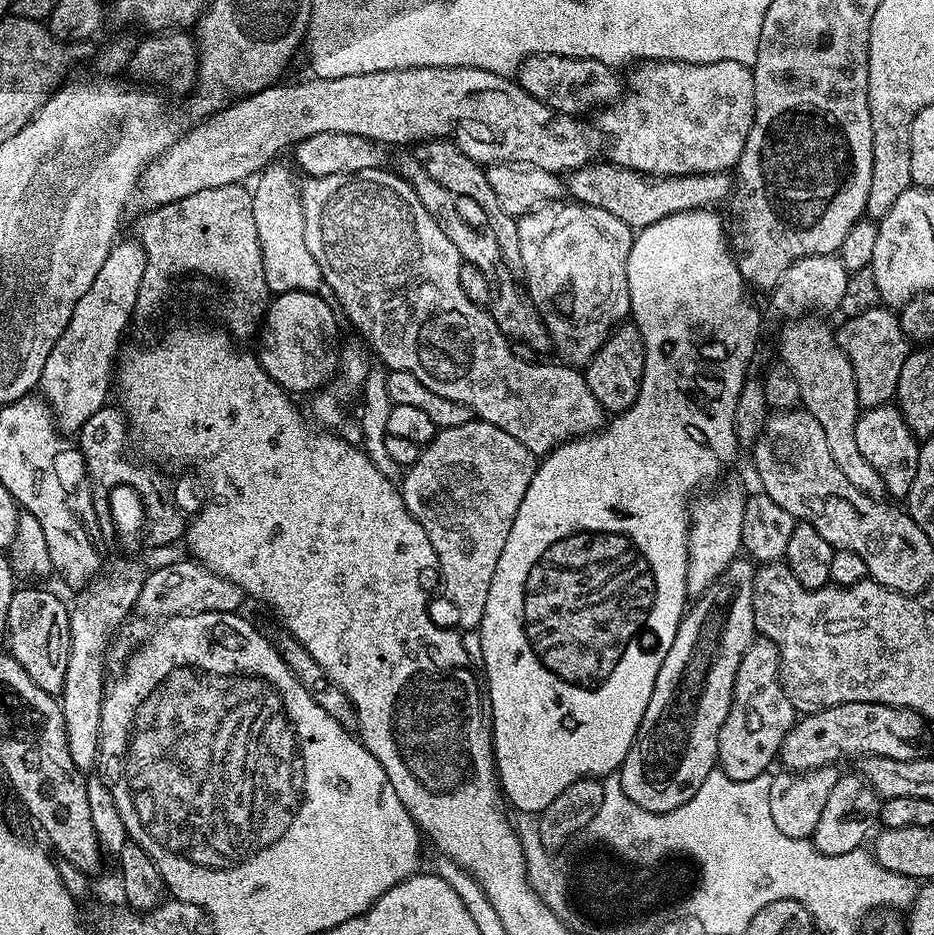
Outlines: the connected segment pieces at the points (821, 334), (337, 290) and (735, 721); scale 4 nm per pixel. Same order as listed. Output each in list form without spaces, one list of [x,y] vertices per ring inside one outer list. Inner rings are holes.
[[[812,314],[792,318],[780,332],[779,359],[798,378],[800,399],[803,407],[814,418],[818,418],[818,426],[826,434],[826,442],[830,445],[830,458],[846,474],[858,490],[868,496],[877,498],[885,495],[882,478],[878,478],[878,470],[862,458],[862,450],[858,450],[858,441],[854,438],[856,419],[862,411],[861,397],[856,394],[856,379],[852,363],[847,354],[841,350],[840,342],[834,328],[824,320],[815,320]]]
[[[387,167],[371,168],[370,170],[358,170],[354,174],[332,174],[326,178],[308,178],[300,184],[300,201],[306,218],[306,246],[310,249],[310,254],[314,254],[314,262],[318,262],[320,274],[326,288],[336,295],[335,303],[344,307],[344,312],[348,315],[348,320],[365,336],[363,339],[376,356],[385,364],[385,369],[393,372],[405,372],[414,374],[426,386],[426,390],[434,390],[434,394],[442,394],[442,398],[450,398],[452,402],[458,402],[472,411],[473,417],[478,420],[485,420],[510,434],[510,438],[518,438],[526,450],[533,452],[536,457],[543,458],[549,452],[553,452],[558,445],[565,440],[571,440],[578,436],[587,436],[590,432],[595,432],[604,427],[606,423],[606,413],[604,408],[590,394],[590,386],[584,380],[583,371],[579,367],[569,366],[564,362],[556,364],[542,364],[542,362],[528,363],[519,356],[511,352],[511,343],[508,337],[498,330],[498,322],[488,313],[487,307],[470,302],[466,290],[460,285],[461,259],[458,250],[454,247],[454,242],[442,234],[442,226],[434,222],[430,210],[418,202],[418,194],[415,188],[395,171],[388,172]]]
[[[757,635],[738,666],[738,674],[732,691],[730,714],[726,714],[726,722],[722,722],[722,730],[718,734],[718,768],[719,771],[725,772],[731,780],[749,780],[765,775],[769,771],[768,767],[771,766],[772,760],[774,764],[779,757],[782,742],[798,719],[796,708],[784,693],[781,673],[782,665],[778,646],[774,646],[774,642],[767,636]]]

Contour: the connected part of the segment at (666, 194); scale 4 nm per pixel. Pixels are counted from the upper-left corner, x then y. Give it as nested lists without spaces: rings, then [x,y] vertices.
[[[593,162],[567,173],[566,192],[577,204],[598,206],[598,210],[606,210],[614,214],[614,218],[622,218],[626,226],[639,230],[658,222],[662,218],[670,218],[670,214],[682,214],[699,208],[715,209],[729,199],[734,191],[734,180],[728,172],[704,172],[689,176],[645,176],[611,162],[599,164]]]

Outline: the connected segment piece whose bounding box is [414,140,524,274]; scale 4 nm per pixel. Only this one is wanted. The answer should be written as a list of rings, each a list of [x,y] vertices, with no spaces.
[[[426,140],[417,143],[414,155],[416,161],[422,166],[422,170],[426,170],[426,174],[430,174],[430,178],[434,178],[434,182],[446,186],[446,190],[450,190],[453,196],[461,201],[469,200],[470,203],[480,207],[481,214],[488,219],[487,231],[491,232],[494,242],[498,242],[498,250],[504,257],[504,264],[513,274],[519,273],[523,269],[524,263],[520,253],[522,245],[518,243],[517,217],[506,214],[506,210],[502,210],[502,206],[498,206],[498,198],[495,196],[494,190],[490,190],[487,171],[475,160],[462,154],[462,150],[458,150],[458,146],[451,140]]]

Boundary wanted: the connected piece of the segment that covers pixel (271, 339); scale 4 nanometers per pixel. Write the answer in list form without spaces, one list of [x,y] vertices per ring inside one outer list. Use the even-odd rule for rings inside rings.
[[[282,292],[269,303],[264,314],[262,328],[265,332],[264,337],[263,332],[259,337],[258,359],[266,374],[270,374],[270,378],[289,394],[315,393],[337,375],[338,356],[328,345],[331,324],[336,316],[332,313],[333,305],[328,305],[322,297],[315,292]]]

